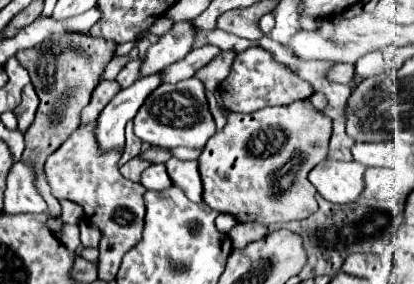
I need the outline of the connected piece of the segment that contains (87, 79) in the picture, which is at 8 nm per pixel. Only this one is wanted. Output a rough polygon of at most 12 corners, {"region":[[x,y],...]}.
{"region":[[60,33],[16,53],[40,97],[22,161],[44,163],[80,125],[116,43]]}

